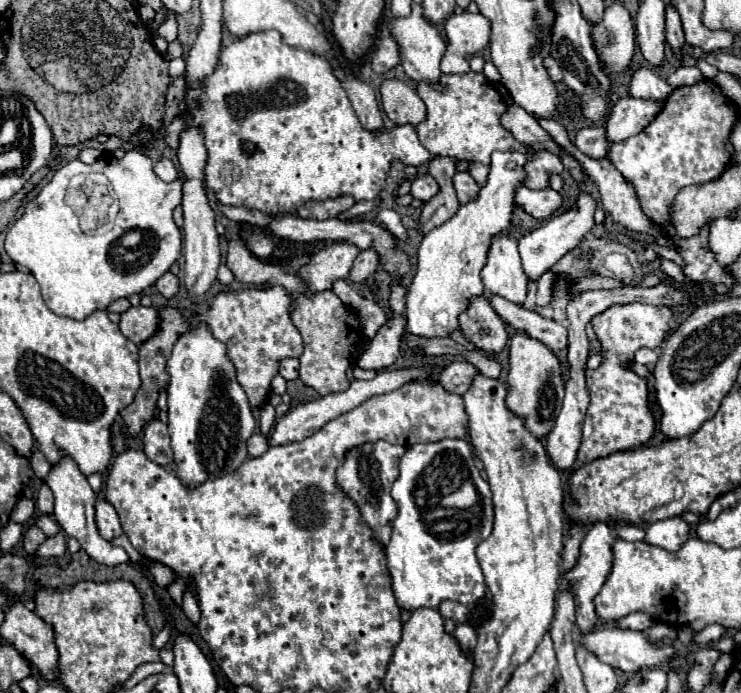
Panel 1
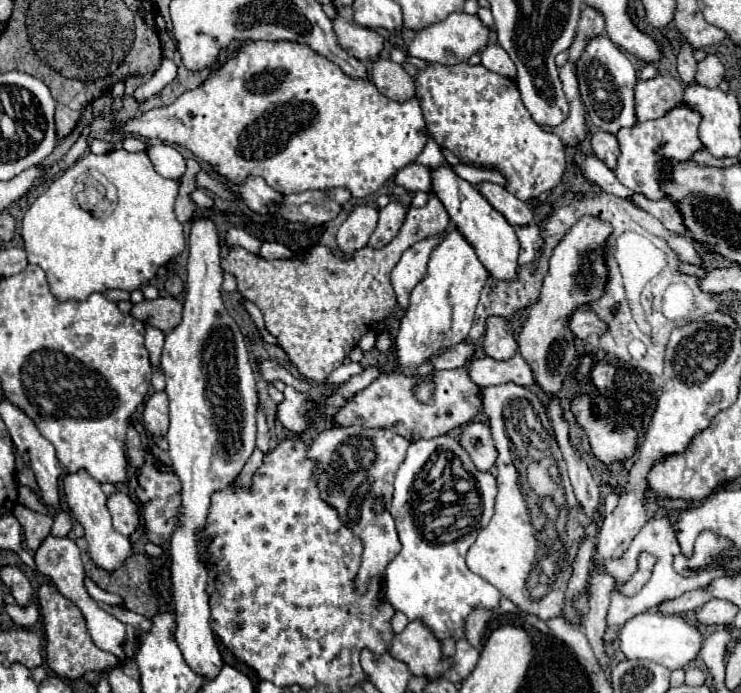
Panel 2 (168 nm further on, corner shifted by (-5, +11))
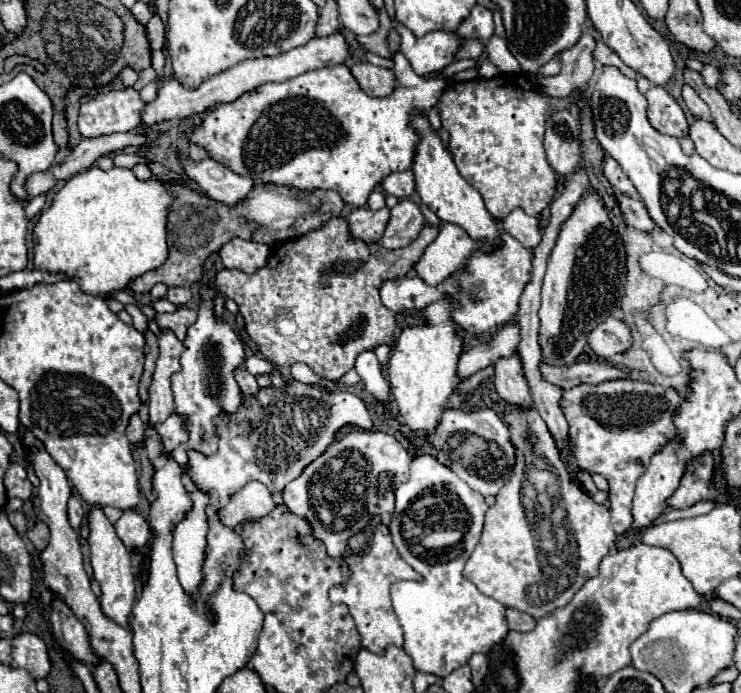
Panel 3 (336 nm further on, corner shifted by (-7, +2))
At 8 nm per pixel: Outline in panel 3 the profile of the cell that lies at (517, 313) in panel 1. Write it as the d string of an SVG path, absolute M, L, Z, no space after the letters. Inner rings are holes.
M607 318L589 334L589 346L601 358L613 358L629 350L633 342L631 330L623 320Z

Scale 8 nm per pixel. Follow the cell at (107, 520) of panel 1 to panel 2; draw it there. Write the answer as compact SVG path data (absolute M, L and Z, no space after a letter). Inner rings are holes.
M113 493L107 497L107 509L113 519L113 527L123 533L131 535L139 527L139 511L137 505L125 493Z

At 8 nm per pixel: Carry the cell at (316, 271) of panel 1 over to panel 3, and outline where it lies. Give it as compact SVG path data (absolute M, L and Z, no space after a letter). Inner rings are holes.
M367 206L355 208L349 216L349 226L351 226L353 238L365 240L365 242L379 242L385 232L387 222L389 222L387 206L381 210L369 210Z

